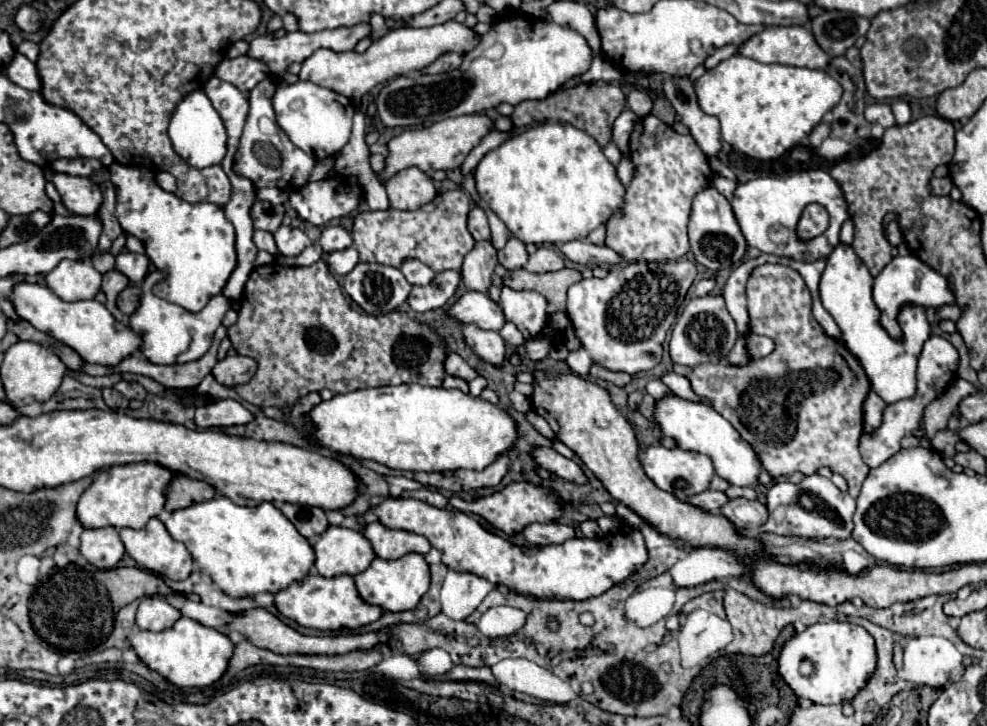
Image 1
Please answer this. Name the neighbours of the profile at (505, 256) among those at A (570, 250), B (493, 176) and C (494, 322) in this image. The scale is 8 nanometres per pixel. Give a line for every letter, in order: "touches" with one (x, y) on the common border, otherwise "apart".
A: apart
B: touches (518, 239)
C: apart

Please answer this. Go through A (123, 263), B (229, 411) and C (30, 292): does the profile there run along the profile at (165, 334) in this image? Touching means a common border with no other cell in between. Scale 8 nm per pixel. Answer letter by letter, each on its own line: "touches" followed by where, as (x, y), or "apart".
A: touches (145, 276)
B: apart
C: touches (136, 334)

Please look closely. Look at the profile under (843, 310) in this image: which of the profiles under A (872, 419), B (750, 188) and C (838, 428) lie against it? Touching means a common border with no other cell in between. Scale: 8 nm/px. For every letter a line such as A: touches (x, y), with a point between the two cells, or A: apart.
A: touches (879, 396)
B: touches (832, 251)
C: touches (858, 362)

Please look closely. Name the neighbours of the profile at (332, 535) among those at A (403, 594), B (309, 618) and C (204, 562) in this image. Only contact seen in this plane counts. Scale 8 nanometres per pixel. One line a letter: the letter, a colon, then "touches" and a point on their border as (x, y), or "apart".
A: touches (366, 567)
B: touches (332, 576)
C: touches (315, 556)

